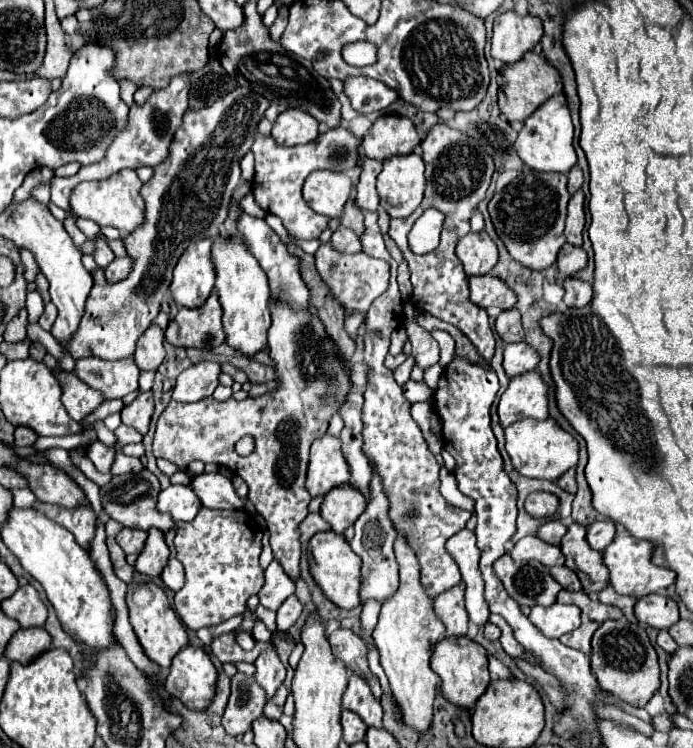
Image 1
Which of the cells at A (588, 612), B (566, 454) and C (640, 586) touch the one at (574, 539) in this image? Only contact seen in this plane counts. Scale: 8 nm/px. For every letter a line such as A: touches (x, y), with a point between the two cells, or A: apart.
A: touches (588, 594)
B: apart
C: touches (606, 567)

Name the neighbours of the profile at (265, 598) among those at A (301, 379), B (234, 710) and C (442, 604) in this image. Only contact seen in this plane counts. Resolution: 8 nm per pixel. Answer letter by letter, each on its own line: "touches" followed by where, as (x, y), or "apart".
A: touches (284, 569)
B: apart
C: apart

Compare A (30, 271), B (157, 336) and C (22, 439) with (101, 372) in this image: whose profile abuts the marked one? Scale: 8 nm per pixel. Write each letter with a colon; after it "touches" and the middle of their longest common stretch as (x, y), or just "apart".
A: apart
B: touches (135, 363)
C: apart

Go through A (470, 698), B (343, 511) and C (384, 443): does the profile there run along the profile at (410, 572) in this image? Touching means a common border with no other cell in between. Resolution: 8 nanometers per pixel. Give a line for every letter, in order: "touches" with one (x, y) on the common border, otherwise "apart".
A: touches (430, 665)
B: apart
C: touches (418, 565)

